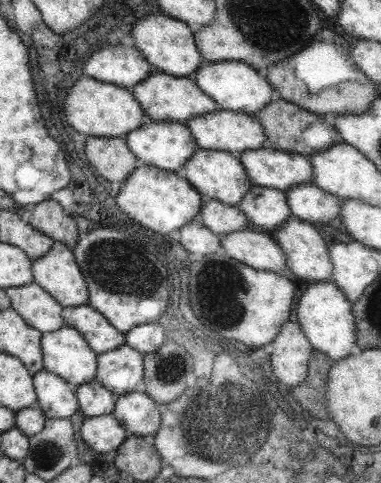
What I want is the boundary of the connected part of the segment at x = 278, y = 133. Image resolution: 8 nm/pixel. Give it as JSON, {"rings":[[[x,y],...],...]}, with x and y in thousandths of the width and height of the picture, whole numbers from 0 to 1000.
{"rings":[[[740,203],[711,205],[711,211],[669,234],[667,242],[690,263],[698,302],[719,311],[774,315],[806,325],[898,292],[864,246],[801,230],[772,213],[753,213]]]}

